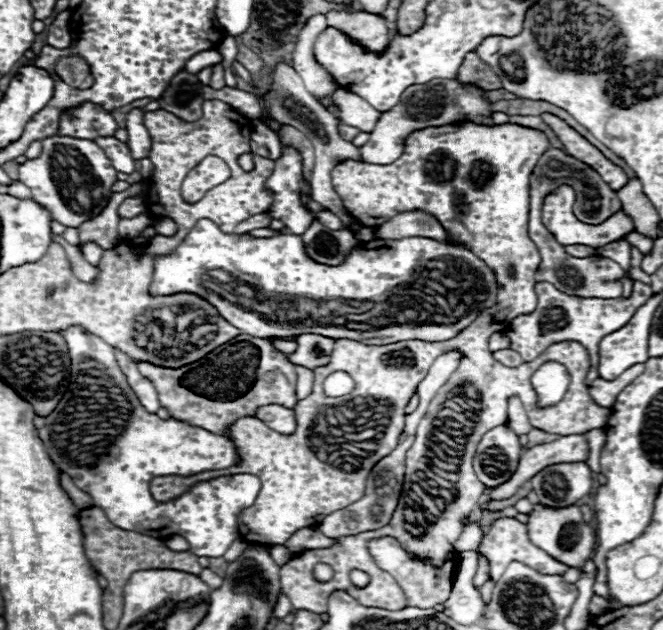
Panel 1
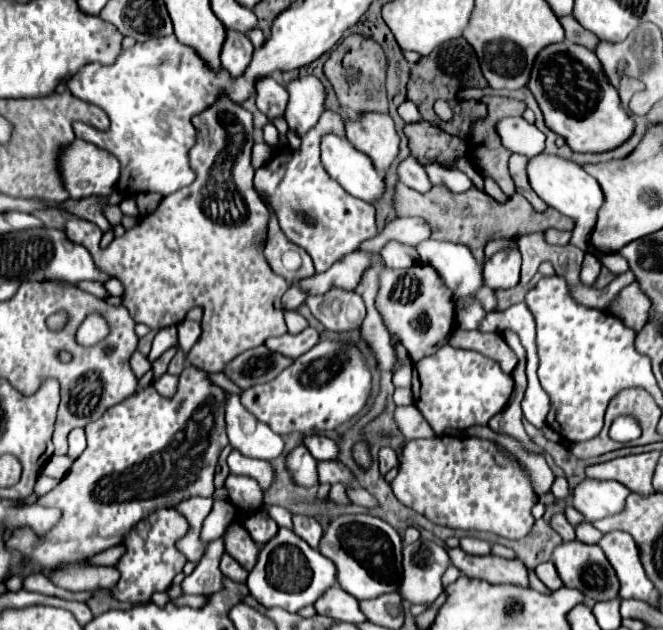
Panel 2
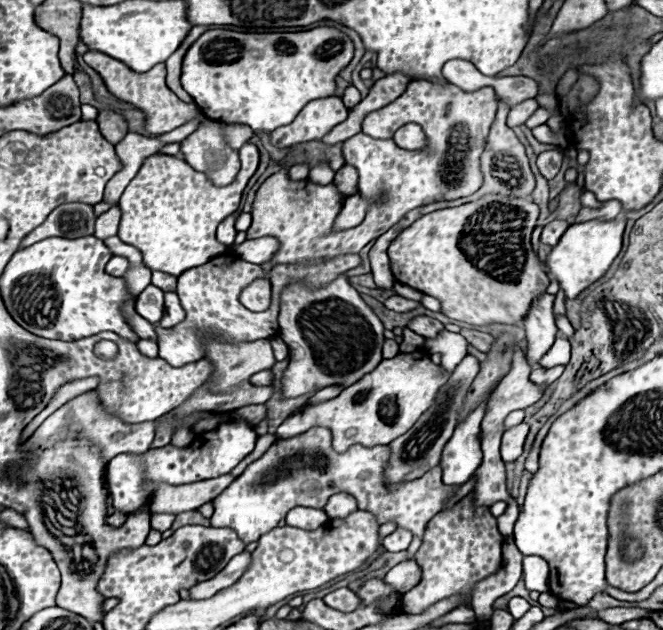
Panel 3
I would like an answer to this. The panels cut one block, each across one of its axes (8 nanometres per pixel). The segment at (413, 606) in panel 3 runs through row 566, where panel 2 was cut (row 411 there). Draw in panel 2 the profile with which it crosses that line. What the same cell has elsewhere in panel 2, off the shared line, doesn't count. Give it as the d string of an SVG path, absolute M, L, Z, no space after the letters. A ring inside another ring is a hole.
M450 344L414 364L414 404L438 436L444 434L448 428L464 430L476 424L484 426L506 406L512 388L512 376L502 372L496 360L490 360L472 350L456 350Z

